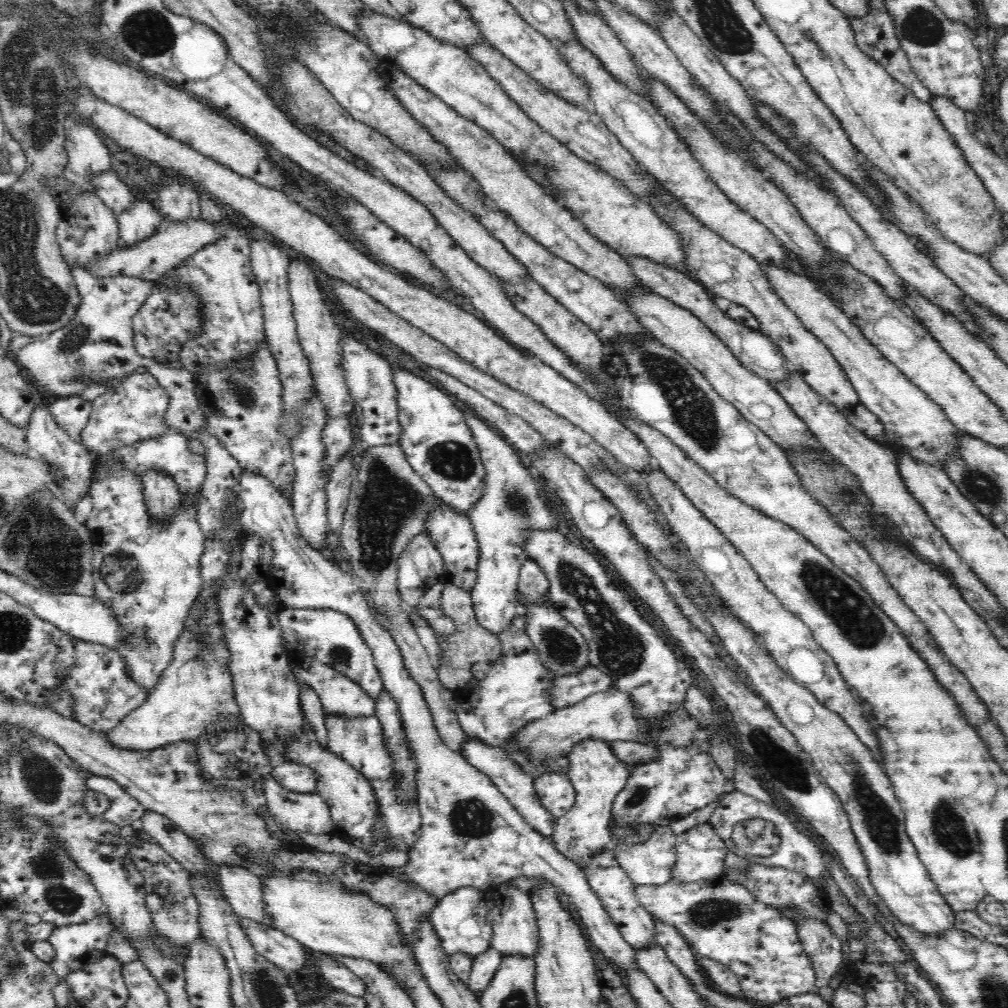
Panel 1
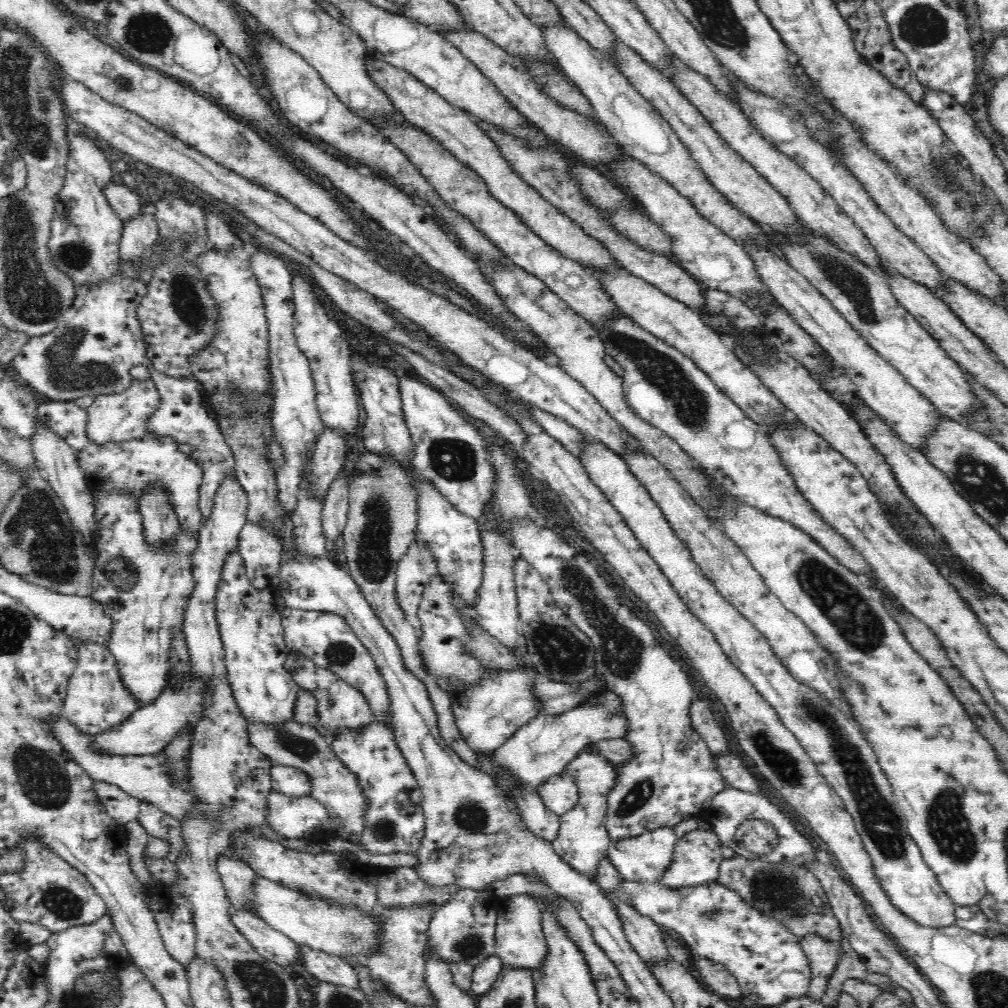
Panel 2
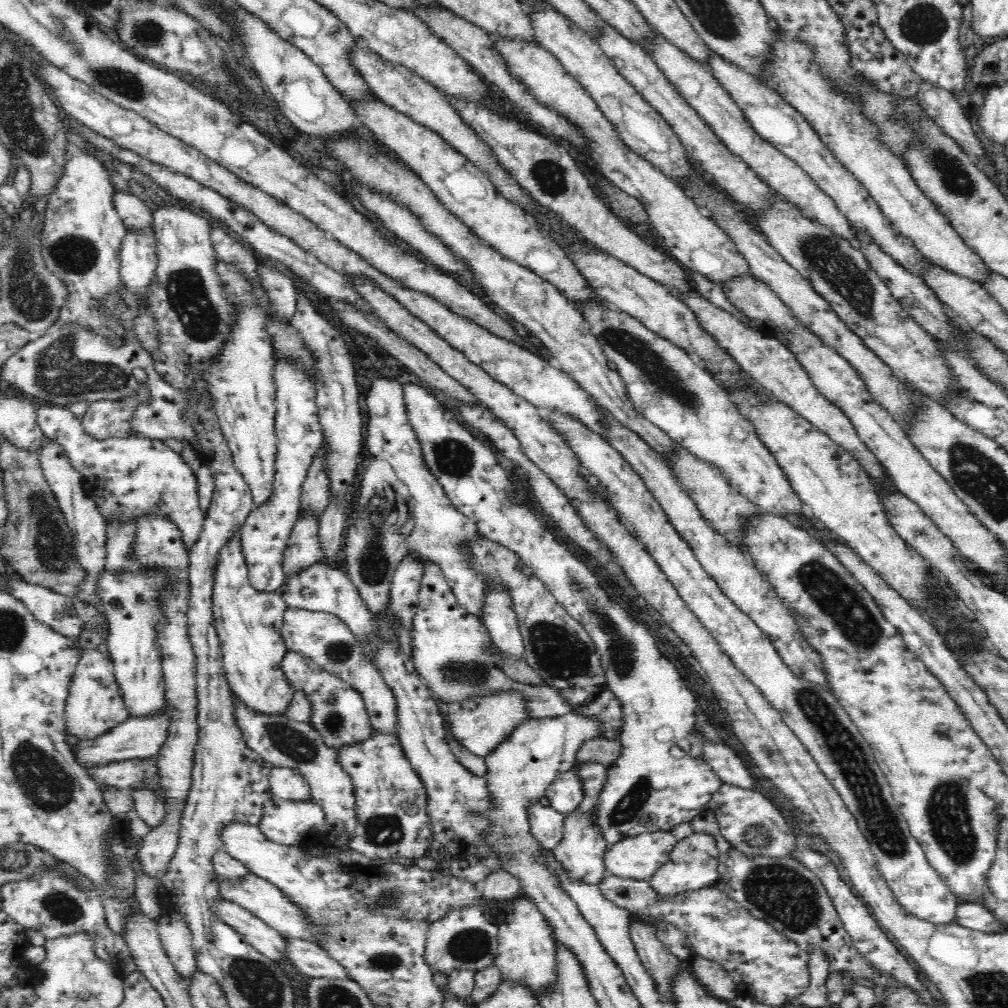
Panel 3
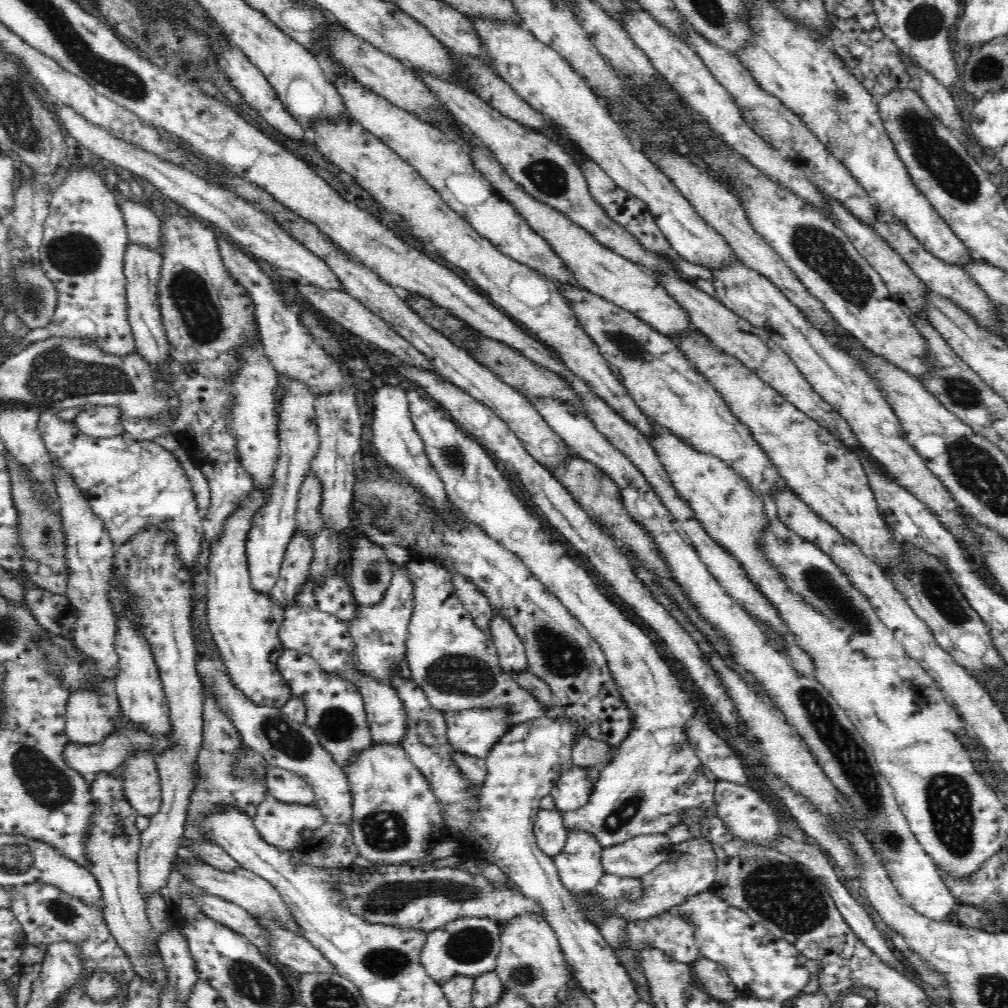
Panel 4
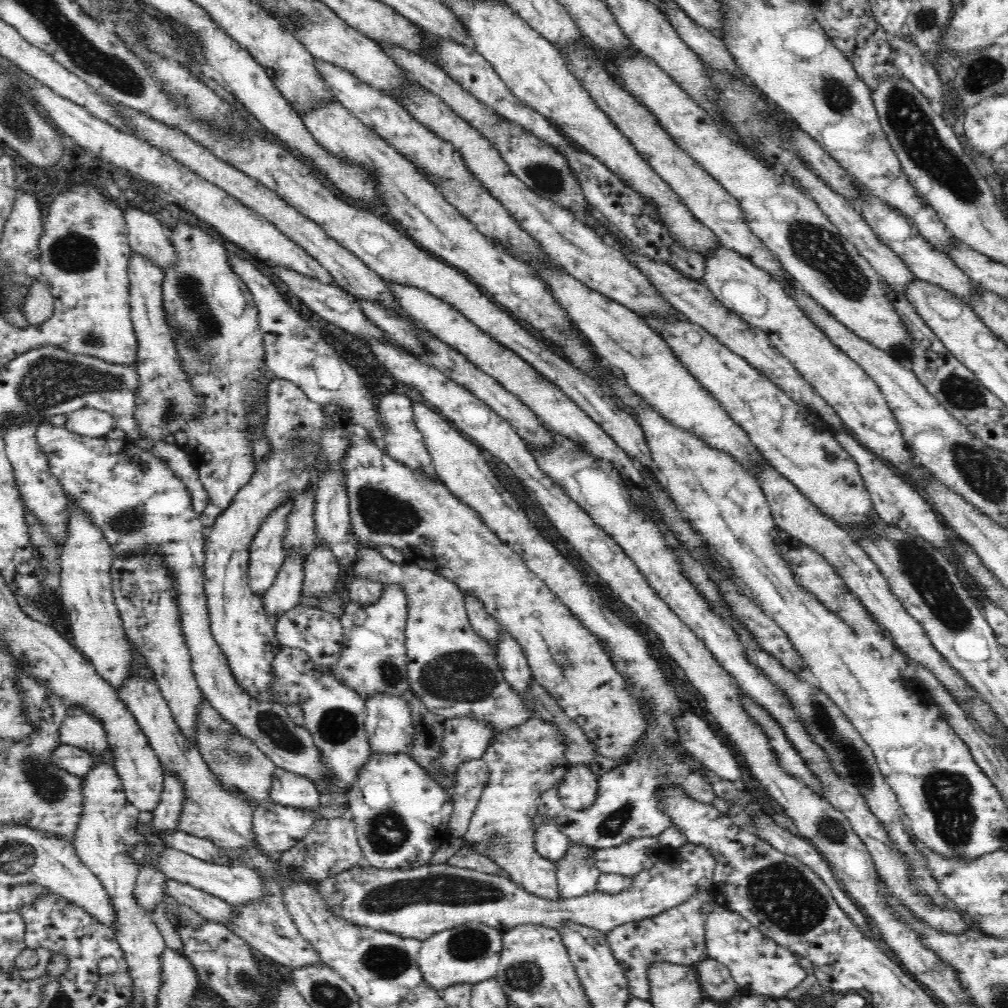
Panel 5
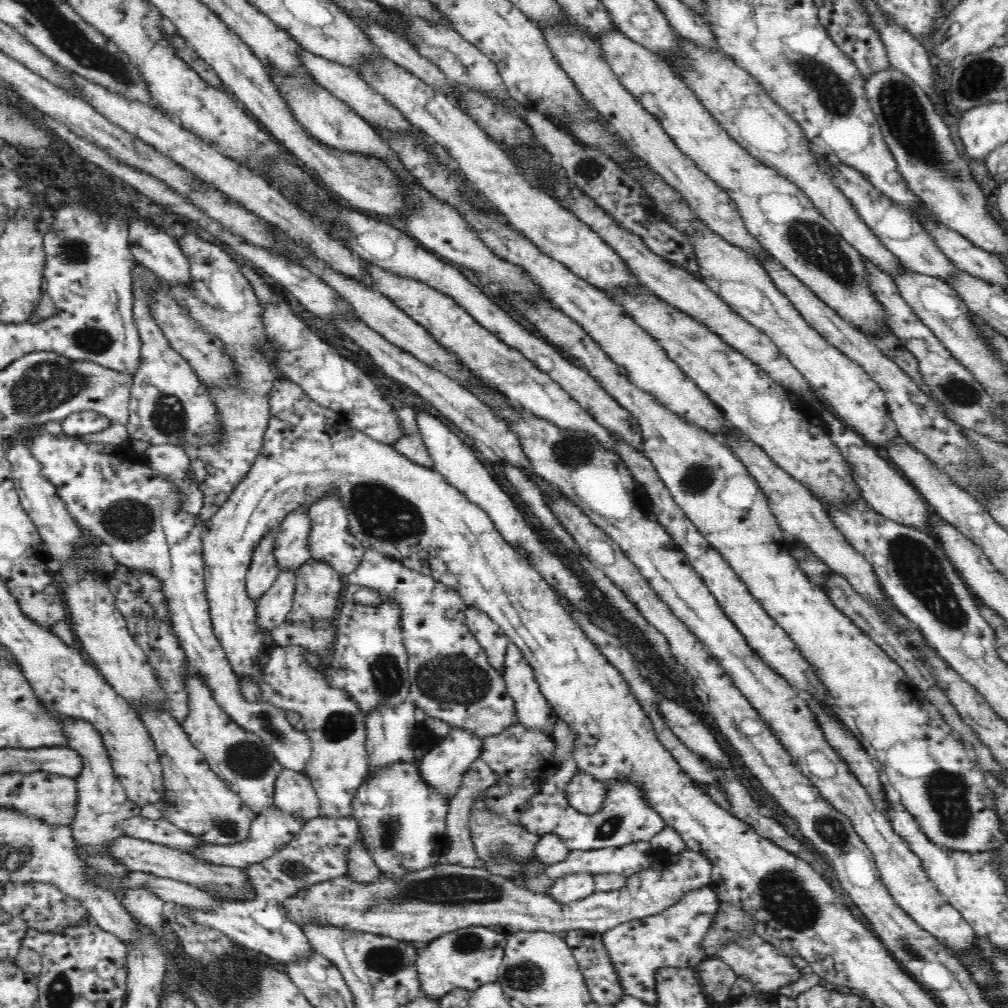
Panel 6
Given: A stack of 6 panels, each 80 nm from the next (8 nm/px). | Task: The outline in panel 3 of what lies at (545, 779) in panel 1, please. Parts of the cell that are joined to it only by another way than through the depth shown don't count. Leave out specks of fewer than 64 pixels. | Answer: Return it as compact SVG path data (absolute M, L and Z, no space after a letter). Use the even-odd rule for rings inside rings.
M575 770L559 774L546 790L545 796L548 806L560 814L568 814L576 810L582 802L583 787Z

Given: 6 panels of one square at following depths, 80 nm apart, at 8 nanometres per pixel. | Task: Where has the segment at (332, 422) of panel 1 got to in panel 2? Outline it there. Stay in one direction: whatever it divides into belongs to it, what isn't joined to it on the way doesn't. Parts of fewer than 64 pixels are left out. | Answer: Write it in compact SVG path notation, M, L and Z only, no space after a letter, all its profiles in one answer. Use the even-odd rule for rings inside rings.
M324 426L315 445L309 480L315 495L324 498L336 474L349 463L350 447L343 434L331 426Z

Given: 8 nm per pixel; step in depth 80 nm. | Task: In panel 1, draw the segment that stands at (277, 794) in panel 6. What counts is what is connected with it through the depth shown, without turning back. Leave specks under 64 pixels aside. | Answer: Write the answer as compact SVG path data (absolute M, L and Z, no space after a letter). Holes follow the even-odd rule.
M285 762L273 768L272 777L296 793L316 793L318 790L318 775L312 767L296 762Z

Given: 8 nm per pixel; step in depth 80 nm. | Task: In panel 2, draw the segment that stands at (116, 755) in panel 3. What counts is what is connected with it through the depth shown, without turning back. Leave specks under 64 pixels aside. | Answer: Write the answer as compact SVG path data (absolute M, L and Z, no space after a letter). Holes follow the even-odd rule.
M191 664L190 670L188 670L184 676L176 676L176 678L173 678L173 674L168 672L166 684L164 684L162 692L158 694L158 698L156 698L154 702L150 702L150 704L146 704L146 706L141 706L138 710L135 710L126 720L124 720L124 722L113 726L109 731L93 735L95 747L98 751L122 756L142 756L160 753L165 750L165 746L169 742L172 742L181 734L193 734L196 723L201 719L201 714L203 713L203 700L206 693L207 684L195 674L193 668L191 668Z

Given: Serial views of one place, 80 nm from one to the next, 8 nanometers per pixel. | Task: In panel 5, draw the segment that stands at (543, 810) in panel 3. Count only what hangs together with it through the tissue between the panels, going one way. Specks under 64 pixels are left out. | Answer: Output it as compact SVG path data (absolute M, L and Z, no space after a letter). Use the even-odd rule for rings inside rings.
M547 821L535 832L536 850L544 858L556 862L566 854L569 838L560 831L556 821Z

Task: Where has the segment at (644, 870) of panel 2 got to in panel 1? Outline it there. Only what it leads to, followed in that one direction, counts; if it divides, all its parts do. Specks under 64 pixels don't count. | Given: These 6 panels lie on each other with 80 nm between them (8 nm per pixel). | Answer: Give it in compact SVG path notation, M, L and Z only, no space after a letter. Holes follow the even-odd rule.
M658 827L650 838L637 845L616 845L618 862L634 885L658 886L673 879L677 861L677 836L669 827Z

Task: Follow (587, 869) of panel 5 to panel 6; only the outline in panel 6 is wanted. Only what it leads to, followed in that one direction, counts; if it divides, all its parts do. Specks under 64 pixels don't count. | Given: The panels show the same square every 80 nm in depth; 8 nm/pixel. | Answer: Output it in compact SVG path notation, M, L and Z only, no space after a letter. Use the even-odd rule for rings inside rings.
M591 872L562 874L558 880L554 880L550 896L556 903L572 903L595 894L595 884L595 875Z

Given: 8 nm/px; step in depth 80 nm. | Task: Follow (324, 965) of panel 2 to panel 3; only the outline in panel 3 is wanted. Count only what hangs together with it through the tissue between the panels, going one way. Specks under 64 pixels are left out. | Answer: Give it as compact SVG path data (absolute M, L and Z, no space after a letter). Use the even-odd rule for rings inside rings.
M300 939L287 941L287 958L301 974L334 980L349 978L348 971L324 947Z

